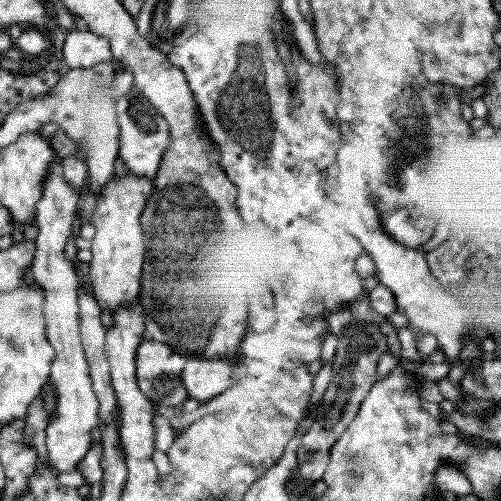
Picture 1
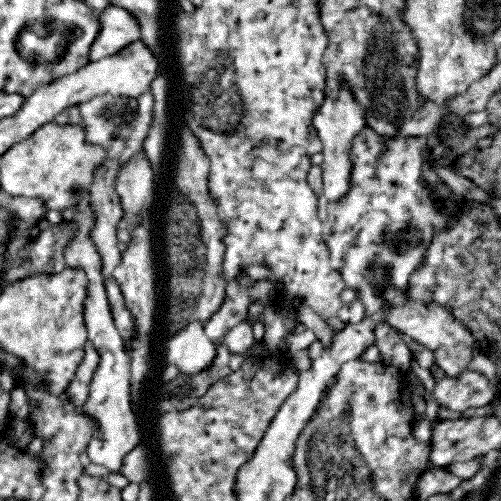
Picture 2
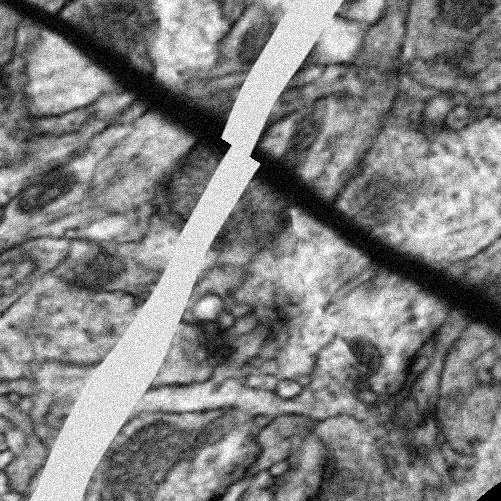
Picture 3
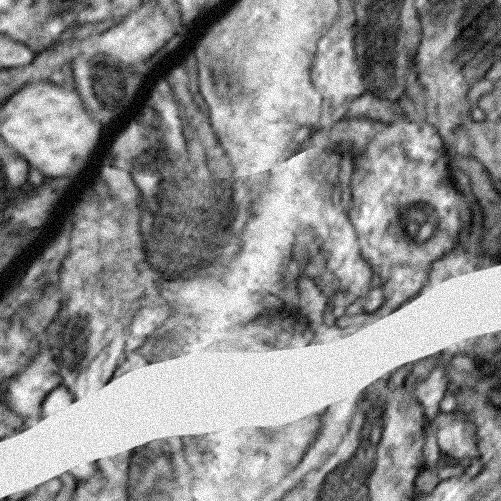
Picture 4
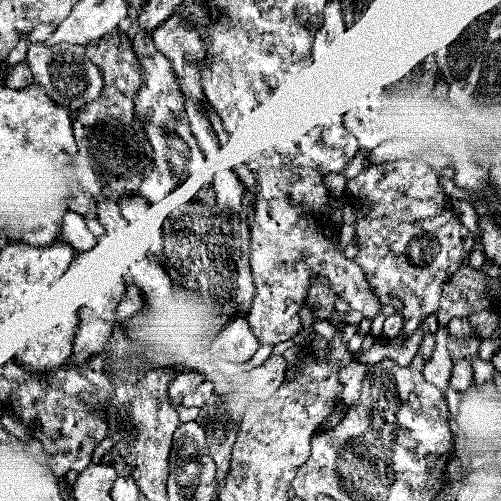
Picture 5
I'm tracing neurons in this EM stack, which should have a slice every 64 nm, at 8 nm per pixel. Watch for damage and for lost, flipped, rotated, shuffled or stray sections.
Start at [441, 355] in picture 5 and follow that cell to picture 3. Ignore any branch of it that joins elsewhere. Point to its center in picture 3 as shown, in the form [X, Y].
[275, 454]

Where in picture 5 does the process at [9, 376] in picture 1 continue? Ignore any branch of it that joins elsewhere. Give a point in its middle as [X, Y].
[23, 303]

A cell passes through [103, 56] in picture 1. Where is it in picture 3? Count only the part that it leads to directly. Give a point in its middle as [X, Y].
[370, 10]

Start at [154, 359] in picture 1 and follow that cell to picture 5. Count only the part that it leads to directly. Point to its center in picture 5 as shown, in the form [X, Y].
[198, 399]

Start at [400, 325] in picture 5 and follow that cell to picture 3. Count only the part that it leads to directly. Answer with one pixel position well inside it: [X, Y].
[286, 388]

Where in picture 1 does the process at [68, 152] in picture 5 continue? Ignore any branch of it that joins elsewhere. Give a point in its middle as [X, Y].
[14, 180]

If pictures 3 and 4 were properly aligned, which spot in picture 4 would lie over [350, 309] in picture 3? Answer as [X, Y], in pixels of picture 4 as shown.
[365, 197]

